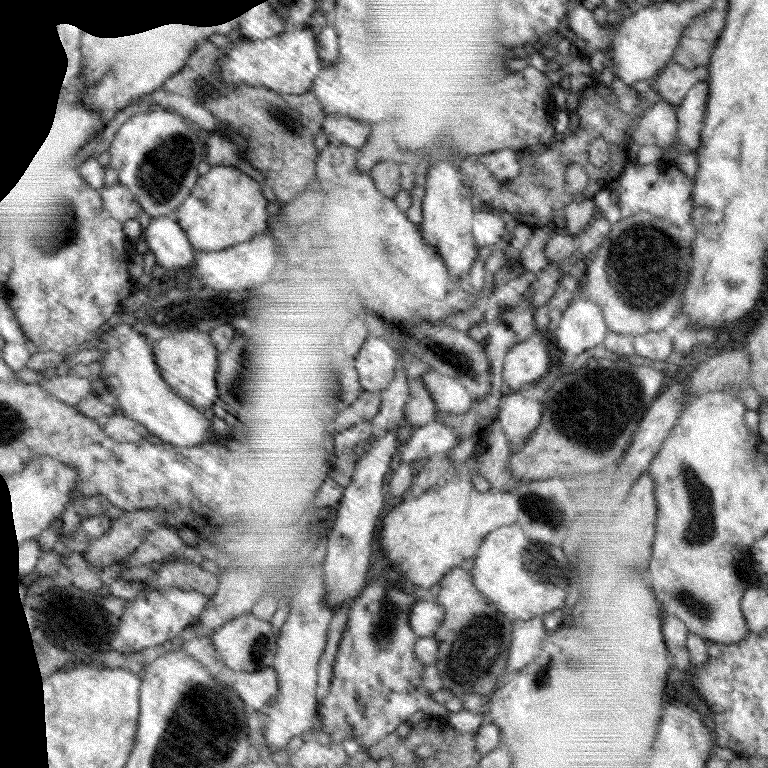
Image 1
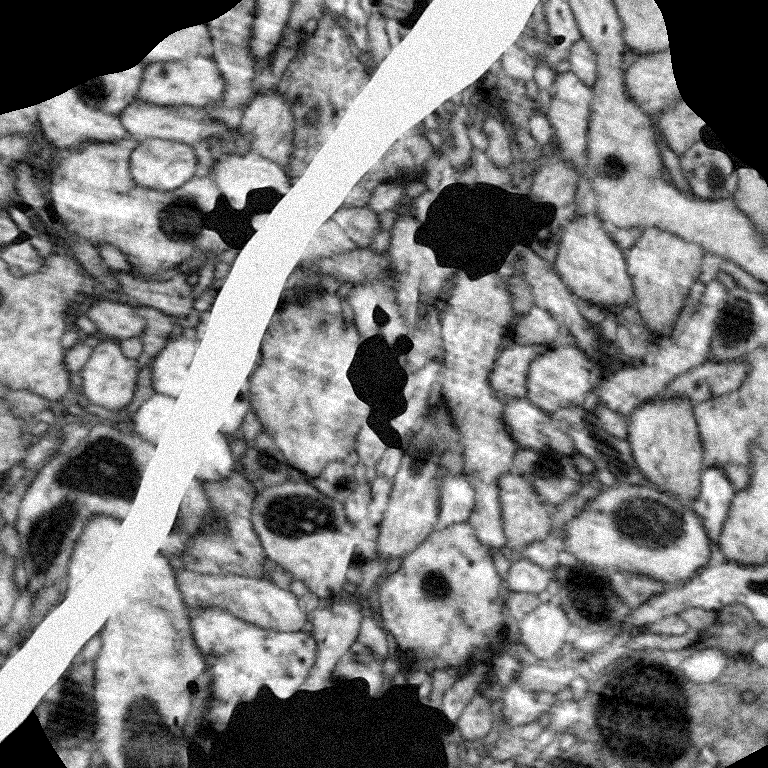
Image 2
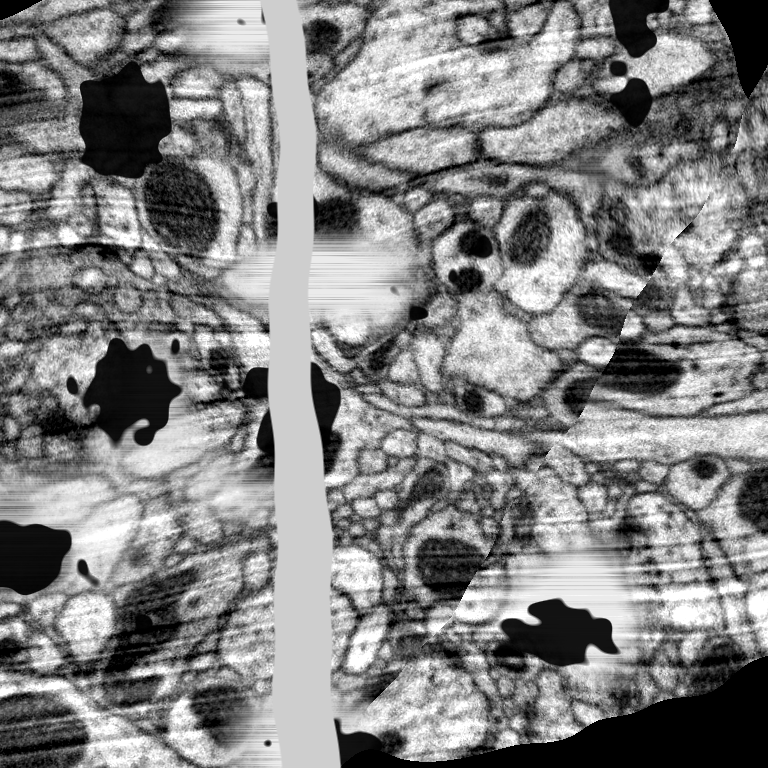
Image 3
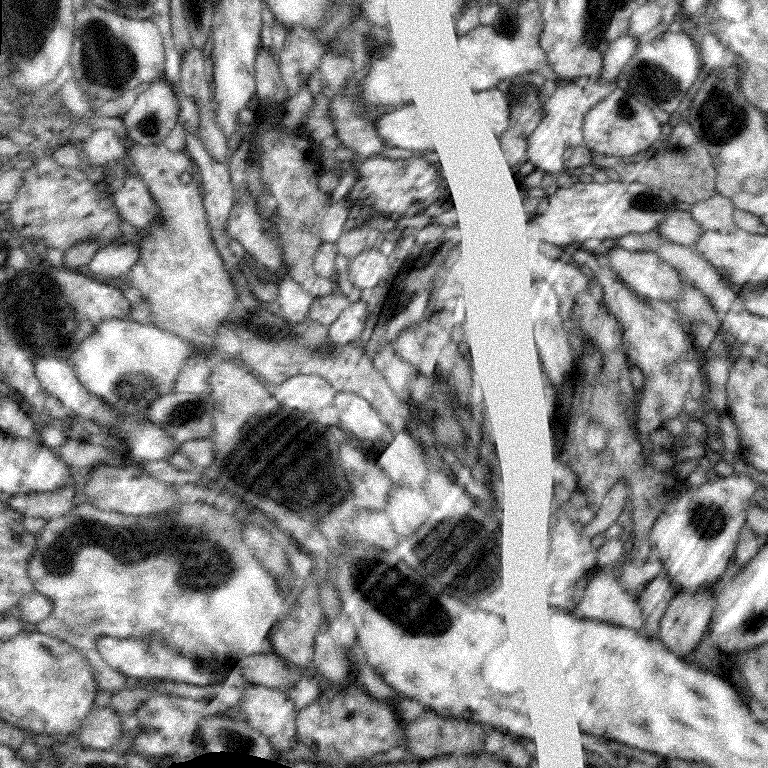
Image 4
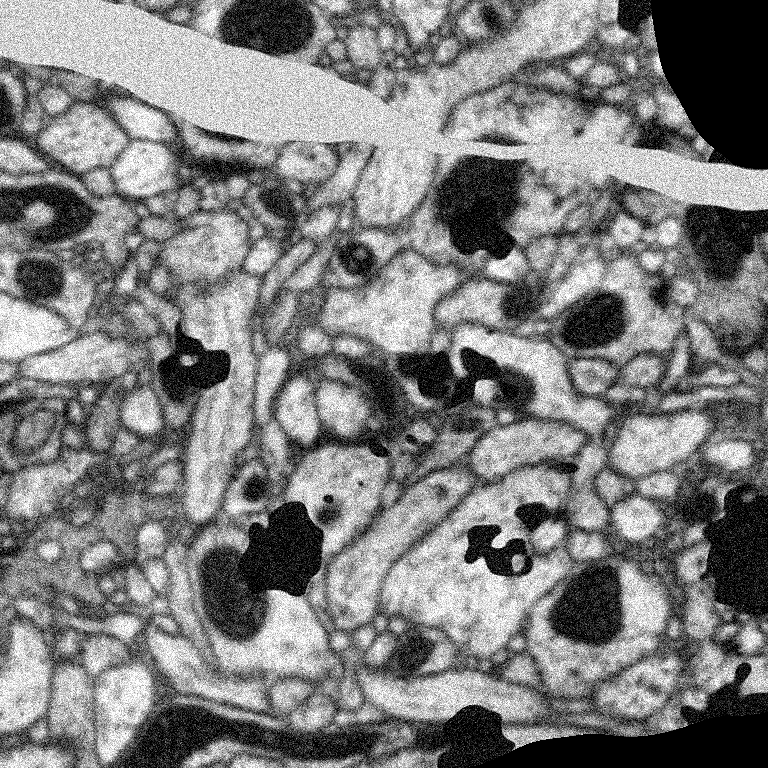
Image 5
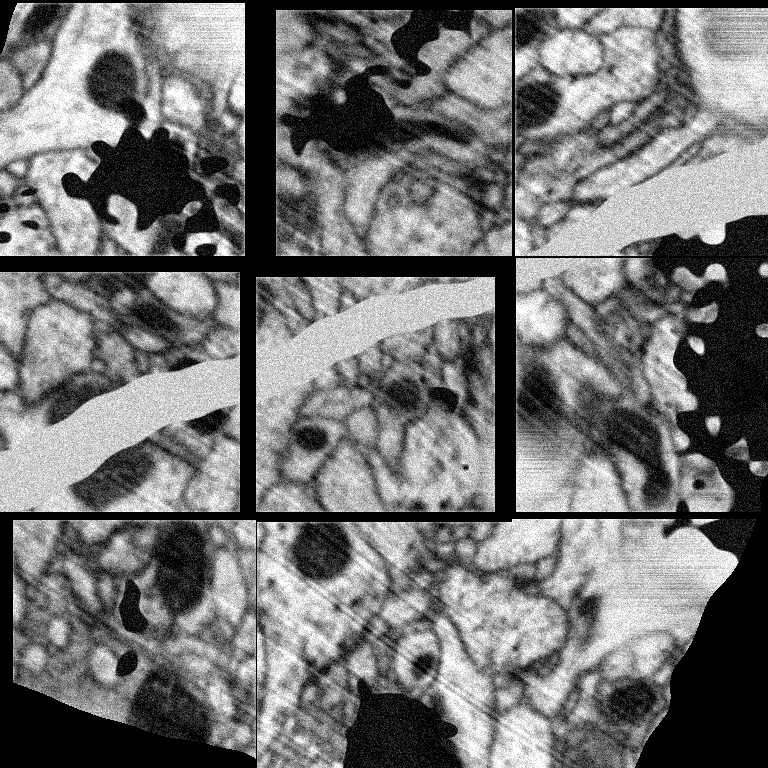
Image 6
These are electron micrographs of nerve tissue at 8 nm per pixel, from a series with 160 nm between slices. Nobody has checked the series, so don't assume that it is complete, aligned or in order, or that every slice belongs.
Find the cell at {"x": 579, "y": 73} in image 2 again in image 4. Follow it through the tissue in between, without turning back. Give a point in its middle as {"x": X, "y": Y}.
{"x": 656, "y": 596}

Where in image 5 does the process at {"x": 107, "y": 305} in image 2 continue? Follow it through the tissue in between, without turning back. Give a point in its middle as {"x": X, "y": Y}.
{"x": 7, "y": 156}

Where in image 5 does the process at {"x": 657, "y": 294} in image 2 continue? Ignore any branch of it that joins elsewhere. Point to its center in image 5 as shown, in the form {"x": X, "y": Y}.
{"x": 353, "y": 584}

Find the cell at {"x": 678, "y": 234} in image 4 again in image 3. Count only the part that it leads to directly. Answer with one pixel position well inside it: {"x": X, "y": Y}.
{"x": 144, "y": 556}

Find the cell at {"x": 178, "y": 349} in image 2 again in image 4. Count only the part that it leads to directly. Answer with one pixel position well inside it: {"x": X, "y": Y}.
{"x": 562, "y": 121}

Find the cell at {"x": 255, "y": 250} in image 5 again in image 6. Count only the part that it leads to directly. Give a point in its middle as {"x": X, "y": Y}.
{"x": 368, "y": 356}

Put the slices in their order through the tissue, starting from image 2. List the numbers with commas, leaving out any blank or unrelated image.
2, 6, 5, 3, 1, 4

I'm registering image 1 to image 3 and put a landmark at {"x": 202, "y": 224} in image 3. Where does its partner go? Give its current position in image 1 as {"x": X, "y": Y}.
{"x": 648, "y": 285}

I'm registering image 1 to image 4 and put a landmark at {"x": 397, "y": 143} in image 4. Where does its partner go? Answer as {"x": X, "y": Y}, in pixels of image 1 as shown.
{"x": 213, "y": 371}

